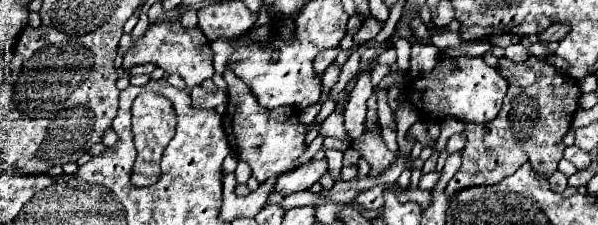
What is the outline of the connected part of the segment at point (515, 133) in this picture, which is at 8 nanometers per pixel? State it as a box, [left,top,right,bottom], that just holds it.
[446,56,582,196]

